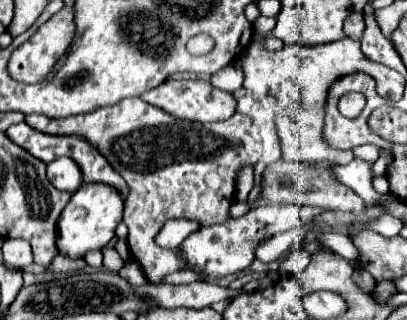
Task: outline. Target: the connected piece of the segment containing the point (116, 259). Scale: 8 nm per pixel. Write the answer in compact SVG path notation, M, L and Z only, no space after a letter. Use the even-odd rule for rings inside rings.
M113 247L103 249L103 267L107 271L115 271L115 273L123 267L123 259L119 257L119 253Z

